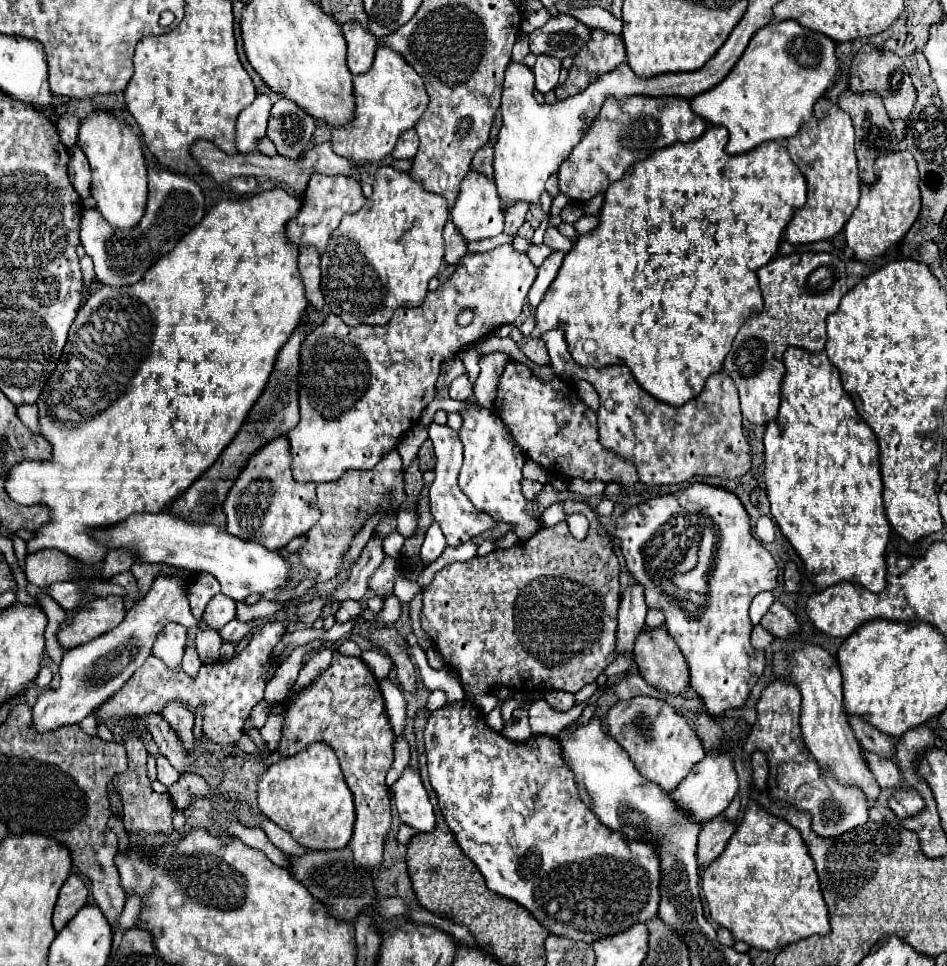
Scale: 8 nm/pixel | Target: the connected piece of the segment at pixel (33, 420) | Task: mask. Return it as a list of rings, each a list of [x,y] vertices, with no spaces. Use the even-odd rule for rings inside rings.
[[[24,405],[24,407],[16,407],[16,413],[20,417],[20,421],[36,435],[40,435],[40,419],[38,419],[38,407],[36,405]]]

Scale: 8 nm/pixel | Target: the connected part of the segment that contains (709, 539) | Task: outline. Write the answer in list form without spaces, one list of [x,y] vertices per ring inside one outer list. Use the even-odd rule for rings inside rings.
[[[692,483],[676,493],[632,505],[616,519],[616,529],[608,535],[620,545],[630,575],[644,587],[646,605],[664,613],[666,631],[690,665],[690,687],[704,699],[708,713],[712,717],[722,717],[726,709],[742,707],[766,667],[766,655],[750,647],[752,623],[748,619],[748,607],[760,591],[776,587],[778,565],[760,541],[752,537],[750,515],[738,495],[724,487]],[[698,565],[706,569],[706,581],[710,585],[708,597],[698,597],[698,589],[692,589],[692,585],[684,583],[684,579],[676,579],[684,575],[684,569],[696,569]]]

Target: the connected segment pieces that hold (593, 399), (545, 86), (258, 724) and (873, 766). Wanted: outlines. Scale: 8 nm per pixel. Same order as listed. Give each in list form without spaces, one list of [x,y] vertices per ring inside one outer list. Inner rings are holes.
[[[578,381],[578,383],[576,383],[576,391],[578,391],[580,399],[582,399],[590,409],[598,411],[598,407],[600,407],[600,399],[598,399],[596,389],[594,389],[588,381]]]
[[[538,55],[536,65],[534,65],[534,75],[536,75],[536,89],[540,93],[548,93],[556,87],[558,77],[560,77],[560,59],[552,55]]]
[[[262,700],[252,709],[249,719],[256,728],[261,729],[266,723],[269,712],[269,704],[265,700]]]
[[[864,751],[864,757],[870,765],[870,771],[874,773],[876,781],[880,783],[880,787],[898,787],[900,781],[904,781],[902,777],[902,771],[898,769],[898,765],[894,761],[886,761],[886,759],[880,759],[876,755],[870,755]]]

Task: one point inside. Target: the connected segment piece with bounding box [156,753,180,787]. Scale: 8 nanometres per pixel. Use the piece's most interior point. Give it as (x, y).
(167, 774)

